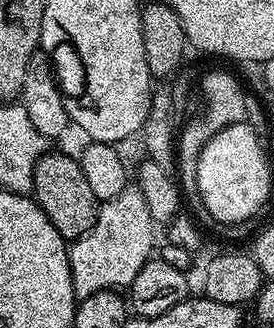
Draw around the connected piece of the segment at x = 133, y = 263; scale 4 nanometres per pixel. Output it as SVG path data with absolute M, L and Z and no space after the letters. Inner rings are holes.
M127 186L116 198L101 201L96 222L68 248L75 297L129 289L132 278L140 274L140 266L152 259L154 231L148 202L144 202L144 194L137 186Z

